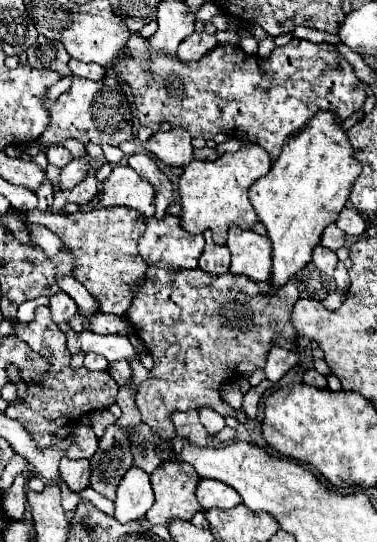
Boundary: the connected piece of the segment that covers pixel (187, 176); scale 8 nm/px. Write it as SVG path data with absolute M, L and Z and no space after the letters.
M243 144L235 154L227 152L215 162L193 160L179 178L179 198L183 206L181 222L183 228L191 234L201 234L205 230L213 232L213 240L223 246L227 242L229 226L239 226L251 230L259 222L259 216L249 200L249 186L265 176L271 168L271 158L265 148L257 144Z

